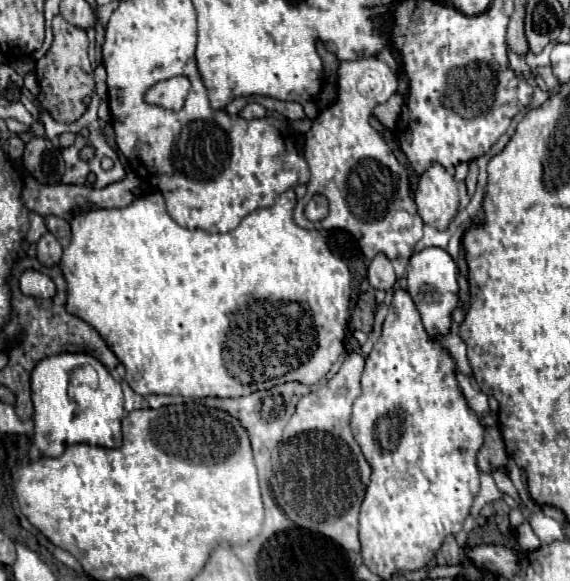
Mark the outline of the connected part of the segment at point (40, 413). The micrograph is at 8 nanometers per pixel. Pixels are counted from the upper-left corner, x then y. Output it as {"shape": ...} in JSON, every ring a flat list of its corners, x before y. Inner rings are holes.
{"shape":[[55,354,51,358,45,358,39,362,31,374,31,398,35,406,33,422,35,422,35,444,39,446,43,456,61,456,63,450,71,444,91,444,91,446,103,446,103,448,119,448,121,446,121,420,123,420,123,392,119,382,113,380,113,376,107,372,107,368,95,360,89,354],[93,366,99,374,99,386,91,390,89,386,75,386,71,380,71,372,75,368]]}

